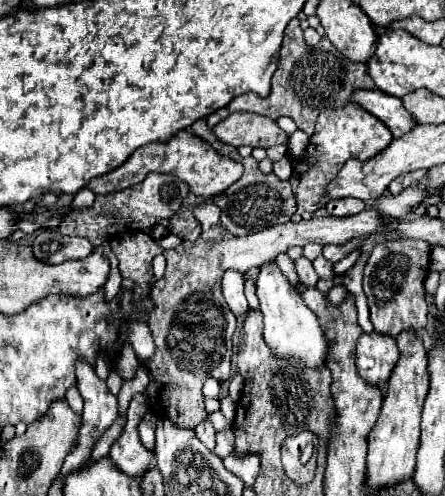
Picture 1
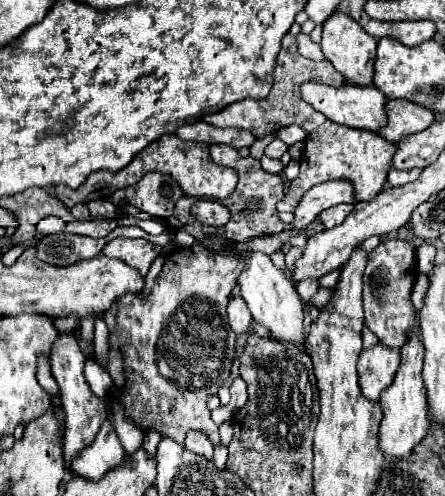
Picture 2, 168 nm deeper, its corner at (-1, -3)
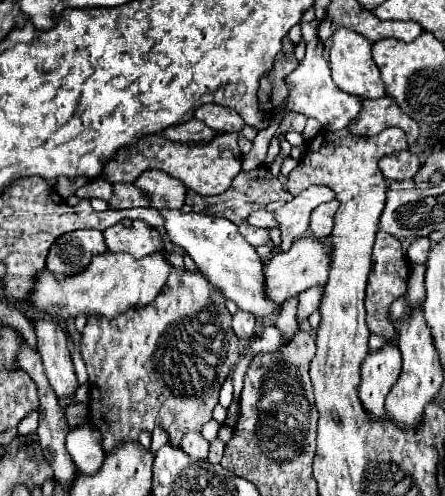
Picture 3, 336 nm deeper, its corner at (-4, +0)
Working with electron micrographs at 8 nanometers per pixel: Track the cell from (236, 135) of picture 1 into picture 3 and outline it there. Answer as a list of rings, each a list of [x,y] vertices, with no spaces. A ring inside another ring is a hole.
[[[189,120],[181,126],[171,126],[167,130],[161,132],[161,136],[165,136],[167,140],[173,142],[181,142],[181,144],[189,144],[189,142],[201,142],[201,140],[211,140],[213,136],[217,136],[215,130],[207,128],[201,120]]]

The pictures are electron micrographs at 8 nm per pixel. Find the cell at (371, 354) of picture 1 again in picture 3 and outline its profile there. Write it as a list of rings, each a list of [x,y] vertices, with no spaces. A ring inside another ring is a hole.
[[[385,344],[379,352],[371,352],[361,366],[359,400],[369,416],[387,420],[385,396],[401,374],[401,352],[393,344]]]

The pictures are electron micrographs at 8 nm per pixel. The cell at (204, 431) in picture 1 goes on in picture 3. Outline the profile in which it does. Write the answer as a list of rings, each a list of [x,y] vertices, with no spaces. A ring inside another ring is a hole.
[[[187,432],[181,440],[181,450],[187,452],[187,456],[191,456],[195,460],[205,460],[209,442],[199,432]]]

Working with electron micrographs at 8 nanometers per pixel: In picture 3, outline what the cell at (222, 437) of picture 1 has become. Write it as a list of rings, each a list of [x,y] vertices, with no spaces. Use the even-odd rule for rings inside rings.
[[[177,268],[171,270],[167,284],[151,304],[129,308],[113,320],[87,316],[87,324],[81,332],[81,354],[91,384],[87,420],[101,432],[105,454],[113,452],[119,442],[137,440],[139,432],[151,432],[155,426],[161,426],[169,434],[173,446],[181,442],[181,436],[187,430],[199,432],[201,426],[211,420],[221,384],[239,360],[237,336],[231,330],[231,314],[225,308],[223,292],[209,284],[199,272],[191,274]]]

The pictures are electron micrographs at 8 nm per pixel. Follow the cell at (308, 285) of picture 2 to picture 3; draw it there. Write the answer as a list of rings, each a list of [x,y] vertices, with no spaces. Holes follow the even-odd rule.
[[[291,298],[287,304],[281,306],[281,312],[275,320],[275,328],[281,332],[285,344],[295,336],[295,332],[299,332],[299,326],[295,322],[295,312],[297,312],[297,298]]]

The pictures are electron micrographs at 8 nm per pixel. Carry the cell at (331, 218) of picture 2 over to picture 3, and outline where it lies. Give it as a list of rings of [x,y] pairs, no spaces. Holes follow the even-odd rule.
[[[331,200],[331,202],[325,202],[321,206],[317,206],[313,212],[311,212],[311,222],[309,222],[309,228],[311,228],[311,234],[315,238],[327,238],[333,230],[333,216],[339,208],[339,202],[337,200]]]

